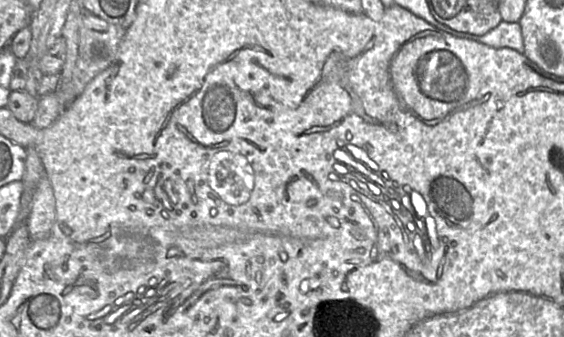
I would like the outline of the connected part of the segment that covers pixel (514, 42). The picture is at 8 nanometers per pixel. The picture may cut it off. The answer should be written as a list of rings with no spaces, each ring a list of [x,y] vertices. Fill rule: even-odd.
[[[502,20],[498,26],[484,35],[462,36],[462,38],[475,40],[494,48],[512,48],[519,53],[524,52],[522,30],[519,22],[506,22]]]

